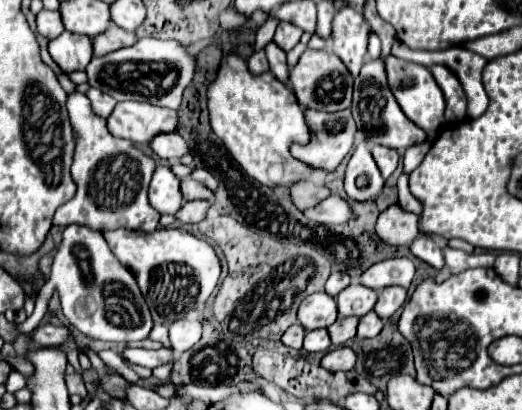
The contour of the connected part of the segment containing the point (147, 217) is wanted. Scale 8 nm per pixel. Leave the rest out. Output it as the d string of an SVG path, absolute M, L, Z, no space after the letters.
M68 94L66 108L76 142L72 156L72 178L78 190L70 202L56 210L54 224L80 224L100 232L116 228L154 232L158 228L160 214L148 202L148 182L152 178L156 162L146 156L134 142L112 136L106 128L106 120L92 114L90 102L84 94Z

